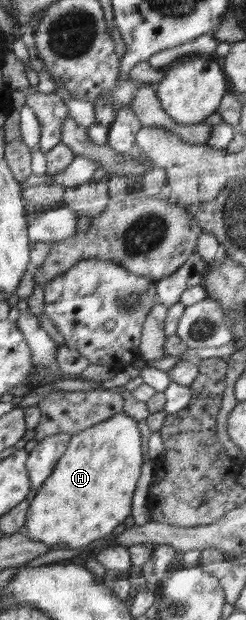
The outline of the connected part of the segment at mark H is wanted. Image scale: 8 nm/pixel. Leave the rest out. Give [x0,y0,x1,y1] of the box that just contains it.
[23,412,141,550]

